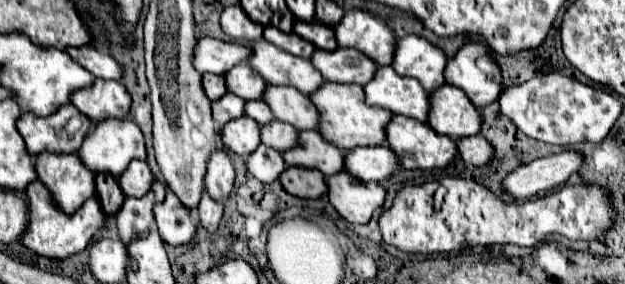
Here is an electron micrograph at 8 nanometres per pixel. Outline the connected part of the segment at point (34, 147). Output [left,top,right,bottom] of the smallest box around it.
[17,105,95,155]

